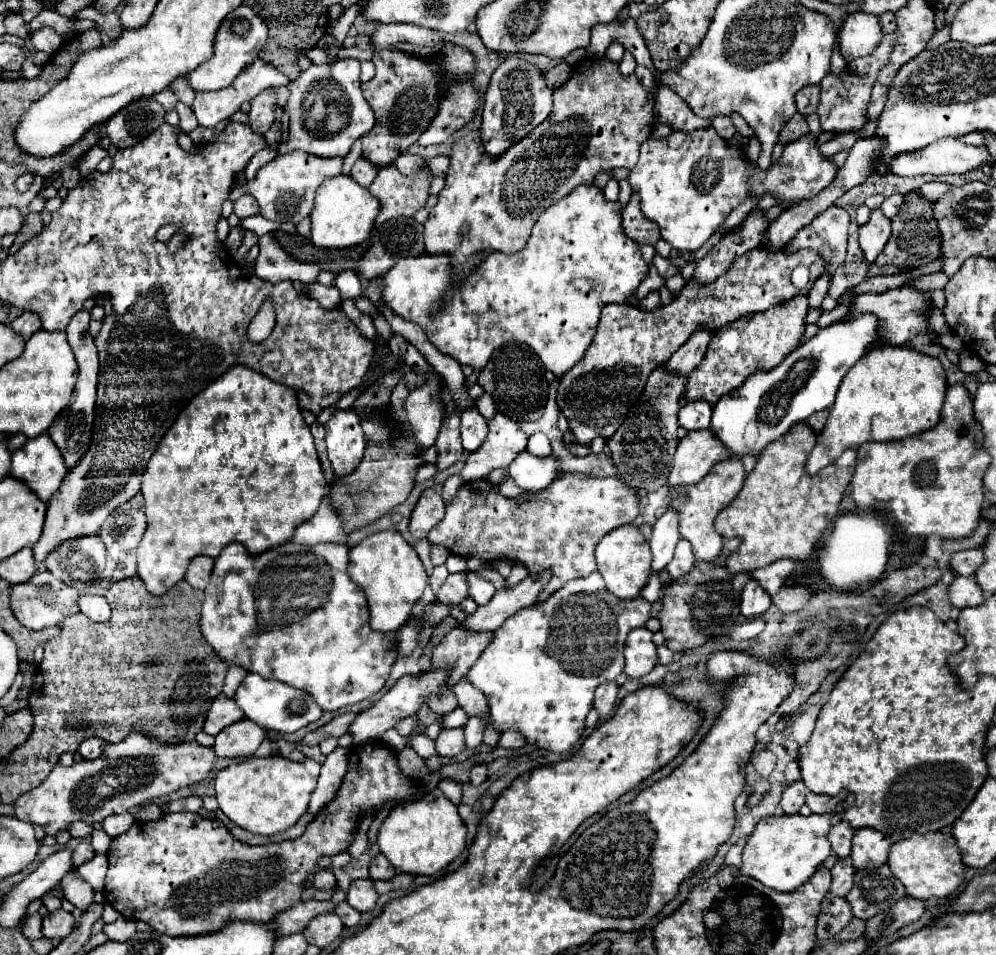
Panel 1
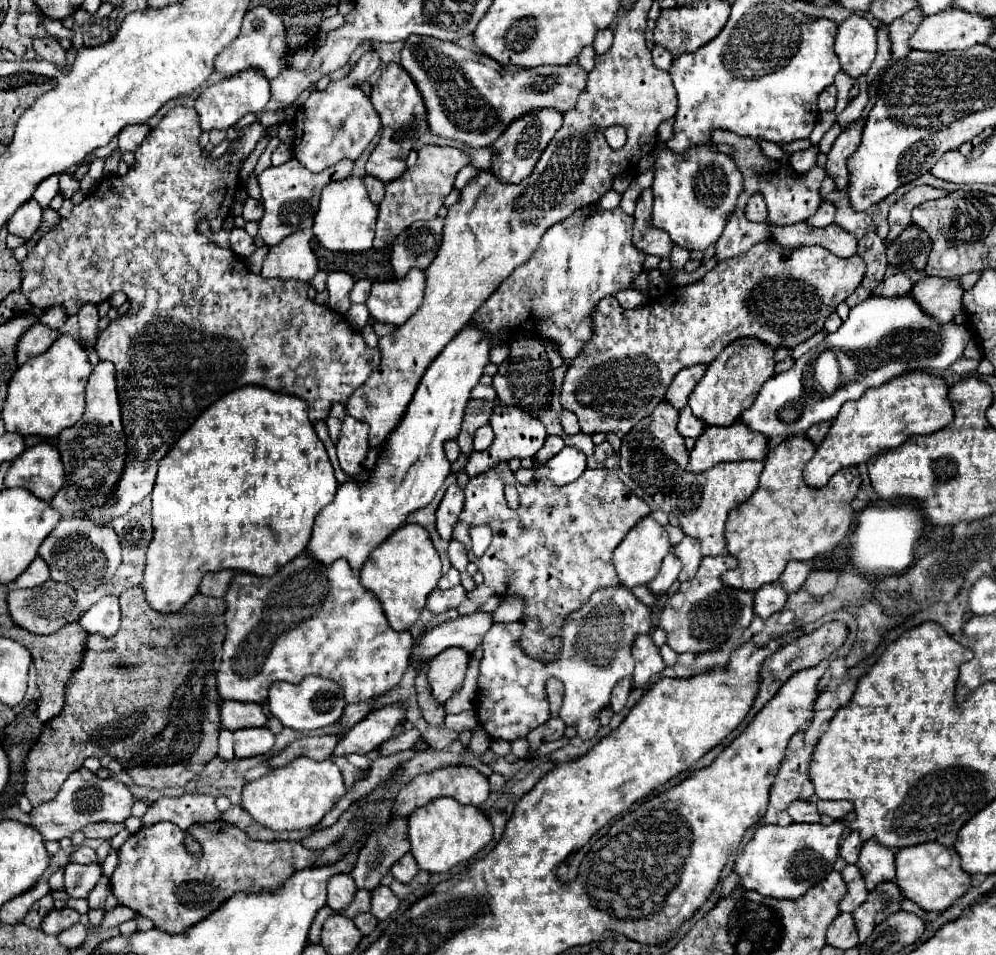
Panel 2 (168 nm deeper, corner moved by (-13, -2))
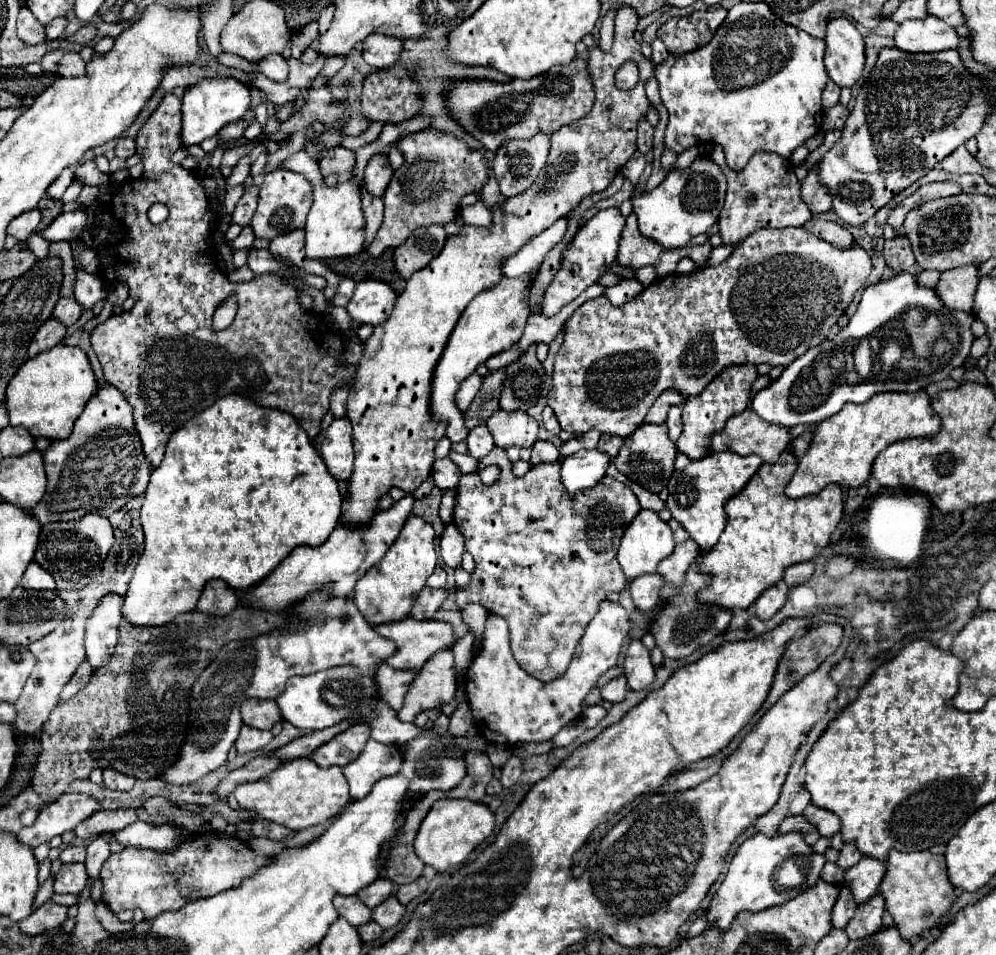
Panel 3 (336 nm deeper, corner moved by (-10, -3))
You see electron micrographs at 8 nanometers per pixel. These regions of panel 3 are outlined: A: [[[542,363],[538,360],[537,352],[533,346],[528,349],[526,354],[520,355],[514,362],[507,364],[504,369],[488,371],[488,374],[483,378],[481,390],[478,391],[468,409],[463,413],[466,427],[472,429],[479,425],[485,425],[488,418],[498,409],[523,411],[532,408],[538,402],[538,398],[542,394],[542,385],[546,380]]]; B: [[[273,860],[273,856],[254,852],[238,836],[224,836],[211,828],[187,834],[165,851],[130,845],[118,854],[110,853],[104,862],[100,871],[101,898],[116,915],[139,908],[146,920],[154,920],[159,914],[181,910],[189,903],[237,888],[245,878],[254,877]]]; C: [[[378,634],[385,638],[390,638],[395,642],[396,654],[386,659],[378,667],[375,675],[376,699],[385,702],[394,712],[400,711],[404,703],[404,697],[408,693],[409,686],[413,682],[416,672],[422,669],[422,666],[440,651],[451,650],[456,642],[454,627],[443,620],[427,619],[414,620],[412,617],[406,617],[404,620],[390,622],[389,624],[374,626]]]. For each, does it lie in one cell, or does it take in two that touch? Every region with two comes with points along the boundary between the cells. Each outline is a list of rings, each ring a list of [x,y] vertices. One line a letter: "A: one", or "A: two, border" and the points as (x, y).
A: two, border (503, 369), (504, 377), (498, 401), (499, 408)
B: one
C: two, border (385, 663), (396, 669), (406, 669), (415, 672)

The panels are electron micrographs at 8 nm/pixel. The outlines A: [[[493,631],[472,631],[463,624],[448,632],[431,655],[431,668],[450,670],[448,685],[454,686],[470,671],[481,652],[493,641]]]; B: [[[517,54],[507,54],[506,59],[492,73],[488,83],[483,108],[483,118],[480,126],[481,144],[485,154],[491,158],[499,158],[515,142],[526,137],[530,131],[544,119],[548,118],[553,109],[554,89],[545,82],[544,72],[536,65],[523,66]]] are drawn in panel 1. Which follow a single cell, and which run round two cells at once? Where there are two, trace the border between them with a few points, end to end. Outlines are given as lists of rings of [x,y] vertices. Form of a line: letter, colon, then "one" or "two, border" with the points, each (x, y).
A: one
B: one

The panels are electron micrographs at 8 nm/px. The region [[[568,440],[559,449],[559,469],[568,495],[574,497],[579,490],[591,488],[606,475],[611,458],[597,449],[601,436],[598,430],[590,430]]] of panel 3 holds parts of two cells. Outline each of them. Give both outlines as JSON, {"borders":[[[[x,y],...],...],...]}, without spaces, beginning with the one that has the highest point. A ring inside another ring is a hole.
{"borders":[[[[590,430],[581,434],[581,436],[568,440],[568,442],[561,446],[559,449],[561,458],[579,452],[579,450],[593,450],[593,448],[597,448],[601,436],[598,430]]],[[[593,448],[593,450],[579,450],[559,460],[559,469],[568,495],[574,497],[579,490],[591,488],[606,475],[611,458]]]]}

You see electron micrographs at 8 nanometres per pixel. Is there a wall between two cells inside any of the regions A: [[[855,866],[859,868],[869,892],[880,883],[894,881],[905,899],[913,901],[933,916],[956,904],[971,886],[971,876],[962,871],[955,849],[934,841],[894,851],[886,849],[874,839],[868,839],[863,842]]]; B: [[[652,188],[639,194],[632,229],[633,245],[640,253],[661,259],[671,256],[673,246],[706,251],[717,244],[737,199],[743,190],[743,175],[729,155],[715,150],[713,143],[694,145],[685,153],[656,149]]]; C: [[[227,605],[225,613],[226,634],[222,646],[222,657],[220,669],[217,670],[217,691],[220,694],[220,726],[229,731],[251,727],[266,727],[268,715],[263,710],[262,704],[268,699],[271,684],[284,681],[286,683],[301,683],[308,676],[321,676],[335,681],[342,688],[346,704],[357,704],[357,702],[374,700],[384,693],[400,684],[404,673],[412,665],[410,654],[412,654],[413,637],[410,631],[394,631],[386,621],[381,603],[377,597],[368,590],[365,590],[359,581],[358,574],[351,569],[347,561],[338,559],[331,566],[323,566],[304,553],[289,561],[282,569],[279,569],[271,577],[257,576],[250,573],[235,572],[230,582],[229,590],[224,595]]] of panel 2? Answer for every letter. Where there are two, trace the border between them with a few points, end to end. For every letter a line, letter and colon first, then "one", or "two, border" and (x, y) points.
A: two, border (895, 851), (894, 866), (894, 880)
B: two, border (652, 188), (653, 199), (650, 222), (657, 228), (661, 228), (674, 245)
C: two, border (261, 704), (251, 701), (226, 700), (221, 705)

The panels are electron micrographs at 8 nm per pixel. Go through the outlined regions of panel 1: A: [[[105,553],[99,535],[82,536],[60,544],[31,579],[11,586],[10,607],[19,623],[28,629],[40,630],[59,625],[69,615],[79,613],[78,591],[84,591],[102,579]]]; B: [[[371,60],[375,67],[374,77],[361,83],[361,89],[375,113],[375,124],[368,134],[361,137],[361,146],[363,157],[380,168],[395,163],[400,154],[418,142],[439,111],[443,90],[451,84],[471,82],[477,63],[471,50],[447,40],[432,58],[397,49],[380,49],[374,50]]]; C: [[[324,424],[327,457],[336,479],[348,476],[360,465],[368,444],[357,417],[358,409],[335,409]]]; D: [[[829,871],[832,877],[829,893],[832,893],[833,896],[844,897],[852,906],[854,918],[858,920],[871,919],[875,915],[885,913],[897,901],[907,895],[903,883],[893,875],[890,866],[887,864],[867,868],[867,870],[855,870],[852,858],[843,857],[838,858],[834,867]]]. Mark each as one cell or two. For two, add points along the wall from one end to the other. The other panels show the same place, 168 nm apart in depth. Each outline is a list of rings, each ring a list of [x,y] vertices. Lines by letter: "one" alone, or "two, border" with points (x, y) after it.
A: two, border (40, 569), (49, 570), (57, 578), (71, 585), (77, 591)
B: one
C: one
D: two, border (856, 870), (853, 874), (852, 886), (845, 895), (845, 898)

